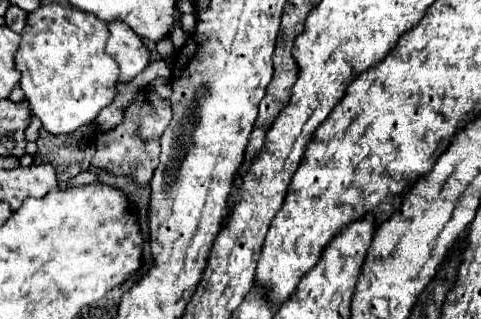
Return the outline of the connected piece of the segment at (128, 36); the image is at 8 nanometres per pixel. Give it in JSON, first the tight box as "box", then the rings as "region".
{"box":[106,22,150,82],"region":[[[108,22],[110,38],[106,44],[106,52],[118,62],[120,66],[120,82],[130,82],[136,78],[150,62],[150,52],[138,38],[128,24],[122,22]]]}

